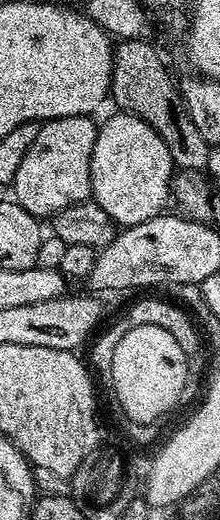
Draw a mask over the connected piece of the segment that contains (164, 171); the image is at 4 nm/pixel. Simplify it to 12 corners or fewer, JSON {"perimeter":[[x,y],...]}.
{"perimeter":[[130,112],[98,124],[90,195],[116,225],[172,200],[164,138]]}

